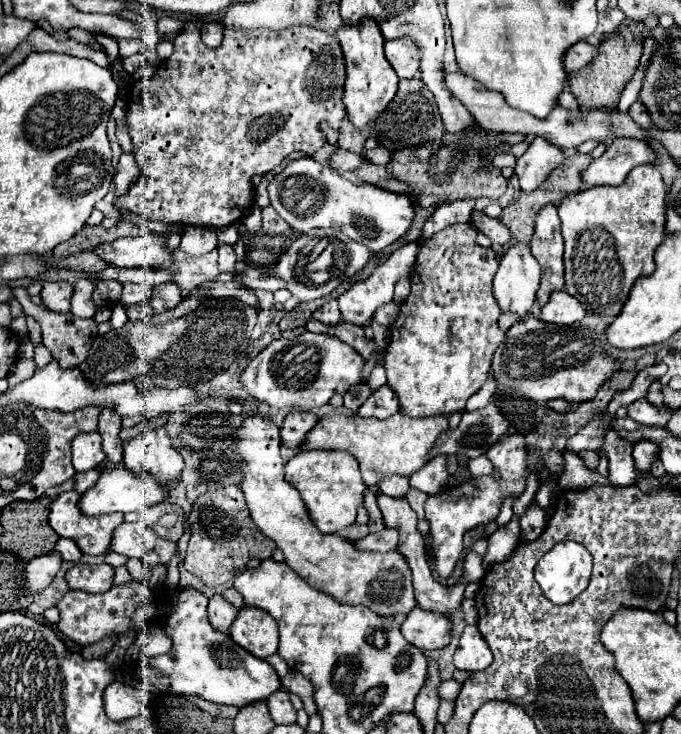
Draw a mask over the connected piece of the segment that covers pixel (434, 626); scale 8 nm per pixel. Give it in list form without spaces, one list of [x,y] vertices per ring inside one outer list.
[[[415,606],[405,622],[401,624],[401,634],[407,642],[417,646],[423,652],[437,650],[449,644],[451,634],[451,620],[439,612],[427,612]]]

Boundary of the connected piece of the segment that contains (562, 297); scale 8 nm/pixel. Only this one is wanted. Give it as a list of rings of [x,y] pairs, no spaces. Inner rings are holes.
[[[557,290],[551,294],[549,302],[541,308],[539,318],[543,322],[551,322],[551,324],[559,324],[559,326],[571,326],[573,322],[583,320],[585,314],[587,312],[577,298],[569,296],[569,292],[565,292],[565,290]]]

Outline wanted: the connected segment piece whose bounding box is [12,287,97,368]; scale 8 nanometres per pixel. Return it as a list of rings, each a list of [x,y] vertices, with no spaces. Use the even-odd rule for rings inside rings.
[[[15,287],[12,289],[12,292],[17,296],[17,300],[21,302],[25,314],[29,314],[29,316],[39,320],[41,334],[43,334],[43,344],[51,350],[53,356],[57,356],[61,368],[69,368],[73,364],[81,364],[87,358],[87,354],[91,350],[91,344],[93,344],[93,340],[97,336],[97,322],[93,318],[79,318],[73,312],[65,312],[65,314],[51,312],[51,310],[45,312],[45,308],[35,306],[31,302],[31,296],[29,296],[27,288]]]

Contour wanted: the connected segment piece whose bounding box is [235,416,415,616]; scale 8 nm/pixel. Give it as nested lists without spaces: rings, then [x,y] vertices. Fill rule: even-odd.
[[[249,416],[235,436],[239,438],[237,454],[243,458],[241,468],[245,474],[241,490],[247,498],[251,518],[257,528],[265,536],[275,540],[275,544],[283,550],[289,568],[293,568],[307,584],[323,594],[333,596],[337,602],[349,606],[361,604],[379,616],[393,616],[397,612],[407,614],[415,606],[411,568],[399,550],[359,550],[353,540],[339,534],[323,534],[315,528],[299,492],[283,478],[283,462],[279,456],[279,428],[271,420]]]

